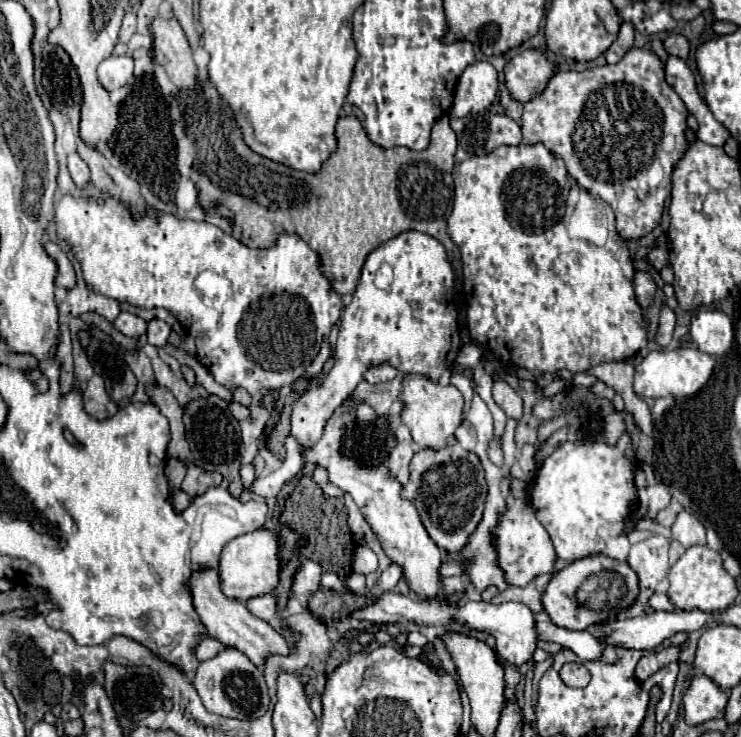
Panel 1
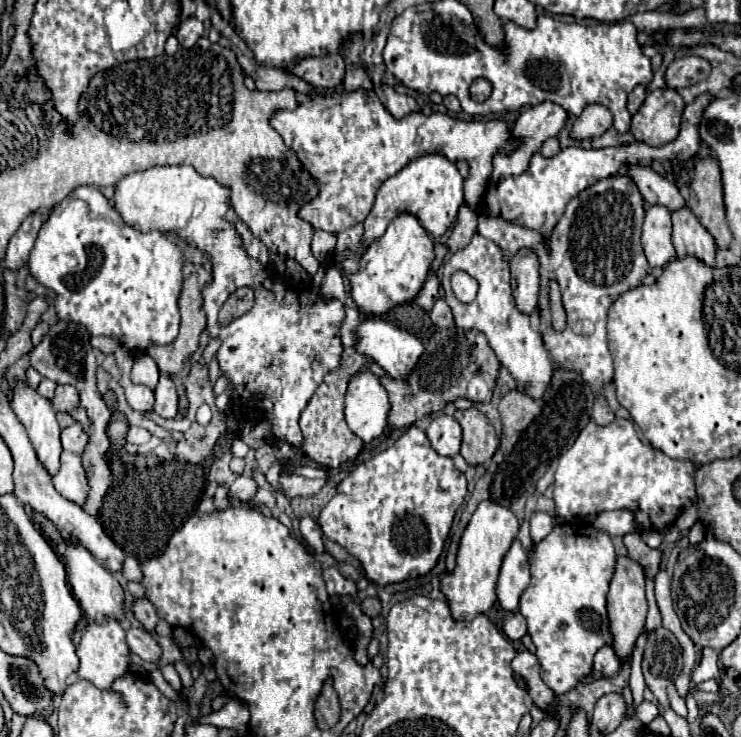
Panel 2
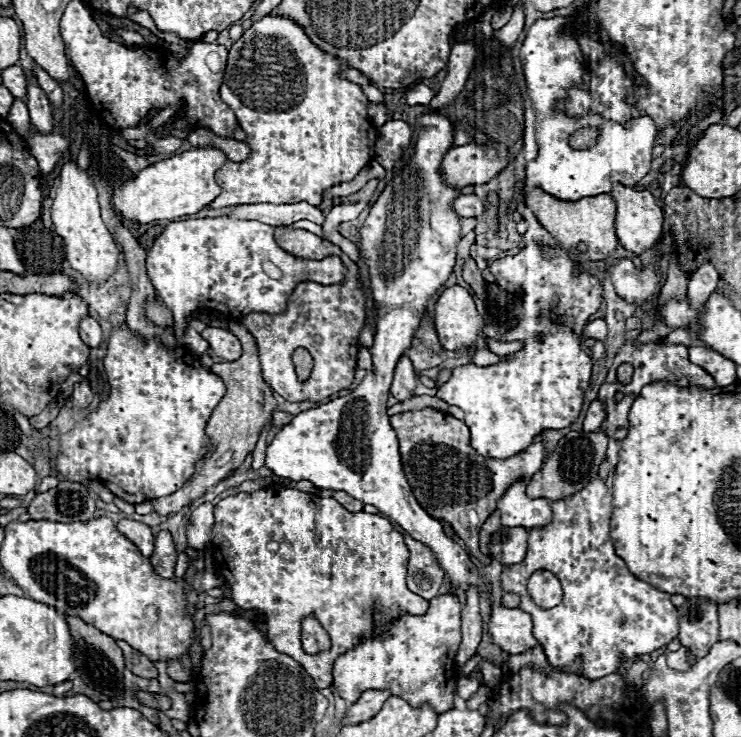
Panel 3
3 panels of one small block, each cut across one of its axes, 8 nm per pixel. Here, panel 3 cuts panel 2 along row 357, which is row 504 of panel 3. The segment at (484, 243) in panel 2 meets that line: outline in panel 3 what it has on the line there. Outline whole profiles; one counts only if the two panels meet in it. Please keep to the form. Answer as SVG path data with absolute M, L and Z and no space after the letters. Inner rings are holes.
M520 478L508 486L508 490L498 500L500 524L522 526L522 528L540 528L552 520L550 502L544 498L528 498L526 486L530 478Z

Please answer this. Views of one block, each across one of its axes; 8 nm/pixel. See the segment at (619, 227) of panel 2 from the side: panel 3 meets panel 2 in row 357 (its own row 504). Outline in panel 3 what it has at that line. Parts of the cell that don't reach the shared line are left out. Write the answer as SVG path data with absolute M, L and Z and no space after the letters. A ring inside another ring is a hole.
M594 478L578 494L552 502L552 522L540 530L538 528L530 530L528 552L524 562L506 566L504 572L500 574L502 590L518 594L520 596L518 608L522 612L532 614L534 636L542 644L548 664L554 668L570 668L580 658L582 664L580 676L588 680L598 680L608 674L614 674L622 662L636 660L642 654L650 654L678 636L678 614L676 606L670 602L670 594L660 592L654 586L634 578L628 572L626 562L620 556L616 556L608 528L610 514L612 514L612 494L602 478ZM536 570L548 570L560 580L564 590L560 606L542 610L530 600L526 592L526 582Z

